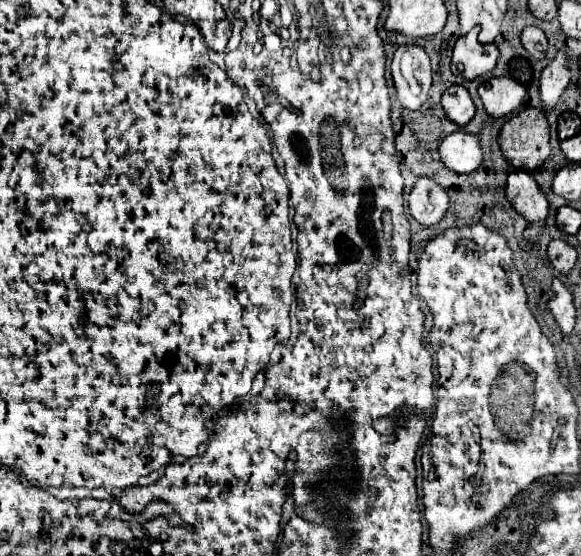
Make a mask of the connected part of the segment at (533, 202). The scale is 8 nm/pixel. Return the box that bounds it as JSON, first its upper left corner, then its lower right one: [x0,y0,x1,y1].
[507,169,549,221]

